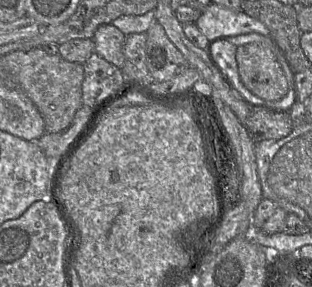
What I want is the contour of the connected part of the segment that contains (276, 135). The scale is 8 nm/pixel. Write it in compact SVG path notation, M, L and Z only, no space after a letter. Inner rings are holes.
M251 107L245 127L254 142L279 140L288 136L294 129L290 114L273 113L263 107Z

